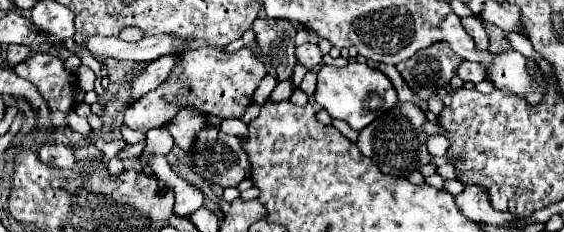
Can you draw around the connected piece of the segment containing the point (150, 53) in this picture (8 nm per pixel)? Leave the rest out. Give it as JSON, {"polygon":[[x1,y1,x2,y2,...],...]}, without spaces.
{"polygon":[[89,36,85,40,85,48,91,56,111,56,117,60,137,60,137,62,153,62,165,54,179,54,187,48,189,40,175,40,173,36,151,36,139,42,123,42,121,38,101,38]]}

